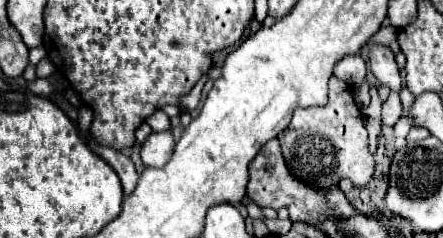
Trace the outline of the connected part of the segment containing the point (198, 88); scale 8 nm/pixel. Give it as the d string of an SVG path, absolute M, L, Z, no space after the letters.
M204 74L204 76L200 78L200 80L196 83L196 85L192 88L192 90L188 94L180 98L178 107L179 108L184 107L183 109L186 109L186 110L182 110L183 112L184 111L190 112L198 107L200 103L202 89L205 83L207 82L207 80L208 80L208 74Z

